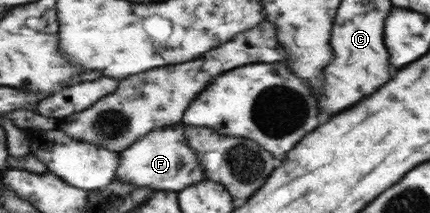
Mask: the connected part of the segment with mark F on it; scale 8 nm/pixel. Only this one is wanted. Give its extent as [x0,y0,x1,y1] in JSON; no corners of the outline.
[116,123,206,192]

